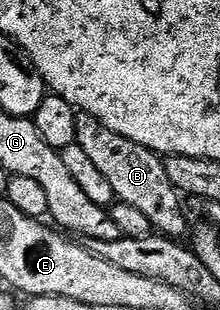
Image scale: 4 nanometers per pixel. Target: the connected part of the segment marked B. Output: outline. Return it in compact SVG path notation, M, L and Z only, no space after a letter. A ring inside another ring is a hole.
M83 113L77 116L76 145L87 150L88 158L98 166L99 172L103 172L111 184L114 199L131 204L131 208L139 208L139 212L151 220L156 233L178 240L190 233L191 222L181 211L182 195L178 194L175 184L171 184L162 155L143 148L143 144L135 144L135 140L127 140L127 136L119 136L119 132L111 132L111 128L104 126L98 118Z

